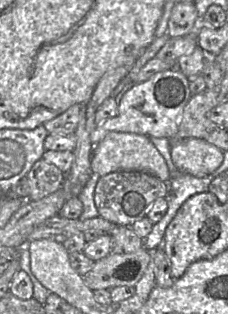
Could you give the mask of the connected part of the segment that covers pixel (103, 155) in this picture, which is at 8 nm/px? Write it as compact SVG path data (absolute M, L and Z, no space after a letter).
M110 131L95 146L90 160L92 173L100 176L115 171L140 171L149 173L164 182L170 179L170 173L165 159L150 141L149 137L126 132Z

